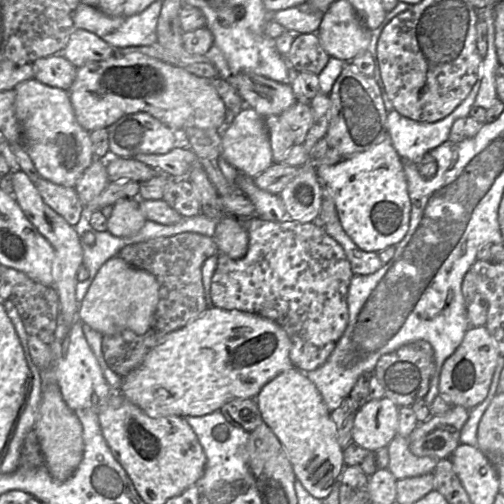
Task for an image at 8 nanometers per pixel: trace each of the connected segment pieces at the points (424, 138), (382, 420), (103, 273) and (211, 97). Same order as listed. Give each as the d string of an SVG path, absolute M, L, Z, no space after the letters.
M480 71L478 79L469 95L451 114L437 122L418 122L402 116L396 110L388 112L386 118L386 130L391 138L393 147L395 148L399 156L404 161L420 165L426 153L449 140L451 127L454 121L458 118L466 119L469 116L470 109L474 105L474 101L480 89L481 80L482 77Z
M386 396L367 401L354 419L352 441L372 452L387 447L398 434L399 406Z
M116 255L107 260L96 273L79 304L78 315L83 323L102 335L114 335L123 330L142 335L152 324L158 301L159 284L156 278Z
M141 53L116 54L106 60L89 62L77 68L68 94L78 123L88 132L107 128L124 115L146 112L178 131L180 143L184 143L184 129L187 127L216 128L221 131L232 121L233 113L227 110L211 79L198 77L183 68Z

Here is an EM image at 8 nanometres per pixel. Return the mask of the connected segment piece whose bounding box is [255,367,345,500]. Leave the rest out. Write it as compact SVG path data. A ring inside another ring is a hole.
M295 367L270 380L256 396L263 422L283 445L296 478L318 499L329 496L339 484L344 469L343 448L337 441L336 425L316 386Z

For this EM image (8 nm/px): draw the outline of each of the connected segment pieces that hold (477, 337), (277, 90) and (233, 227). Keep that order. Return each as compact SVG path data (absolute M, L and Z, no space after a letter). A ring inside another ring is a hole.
M470 326L459 347L442 366L438 384L439 394L447 398L453 406L473 409L488 395L499 356L495 341L487 328Z
M240 72L233 77L233 85L245 106L253 108L262 117L281 115L297 101L289 84L254 73Z
M224 215L216 224L213 238L219 252L231 259L240 259L247 253L249 238L242 219Z

